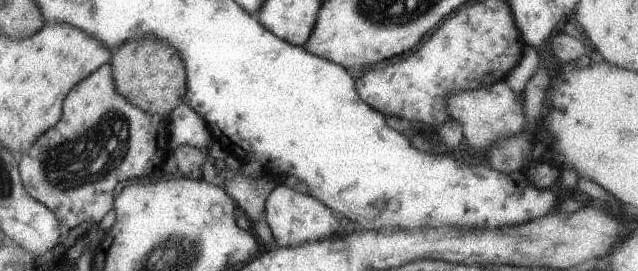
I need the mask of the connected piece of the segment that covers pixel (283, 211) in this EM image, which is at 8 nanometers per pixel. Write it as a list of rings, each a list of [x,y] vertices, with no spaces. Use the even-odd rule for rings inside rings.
[[[274,185],[268,193],[263,209],[263,218],[270,227],[271,235],[279,247],[295,247],[320,239],[335,237],[332,232],[338,230],[338,220],[327,206],[308,194],[300,194],[284,185]]]

